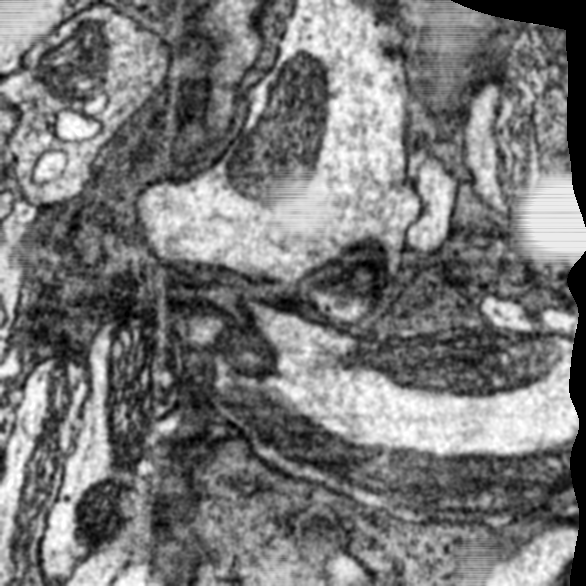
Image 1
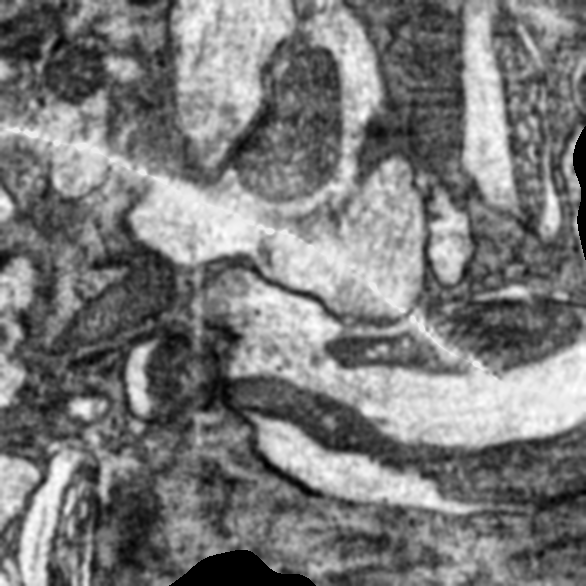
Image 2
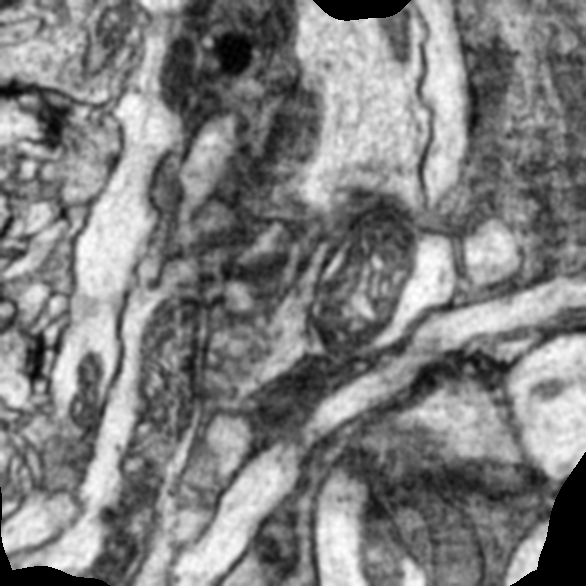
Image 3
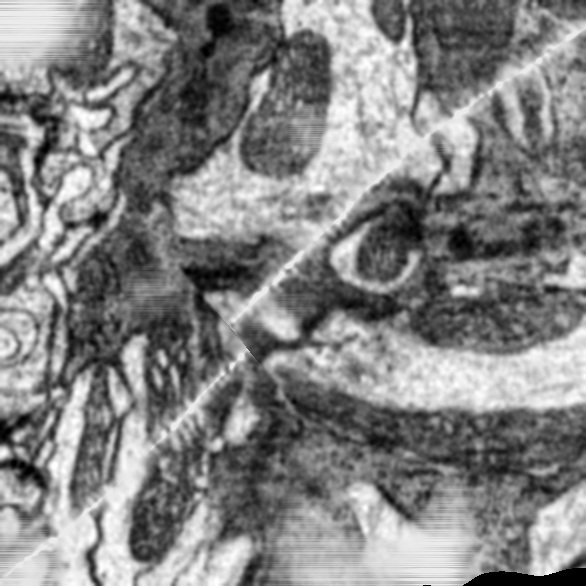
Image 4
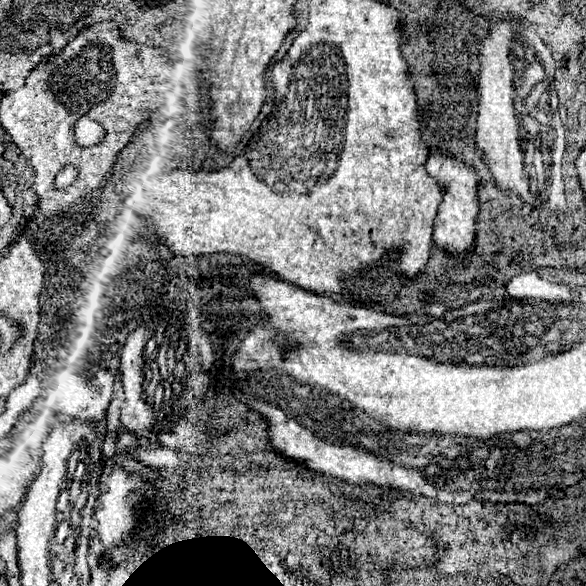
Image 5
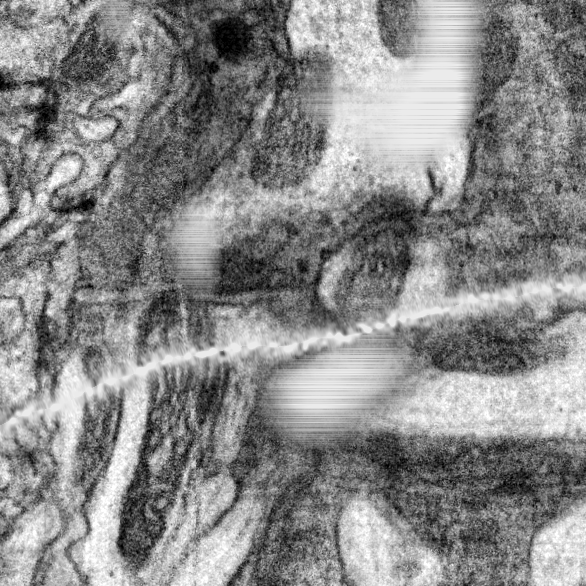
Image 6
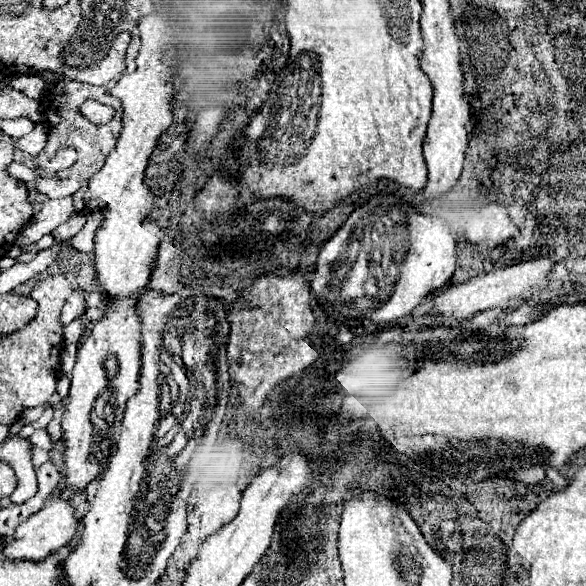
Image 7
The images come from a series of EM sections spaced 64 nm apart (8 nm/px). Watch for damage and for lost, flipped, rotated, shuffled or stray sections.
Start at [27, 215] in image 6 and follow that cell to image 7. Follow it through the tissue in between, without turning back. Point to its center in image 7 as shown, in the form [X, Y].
[54, 213]

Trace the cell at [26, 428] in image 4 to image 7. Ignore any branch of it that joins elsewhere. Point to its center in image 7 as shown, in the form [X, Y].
[41, 440]

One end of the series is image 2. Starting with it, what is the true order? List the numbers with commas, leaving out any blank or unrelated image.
2, 5, 1, 4, 6, 7, 3

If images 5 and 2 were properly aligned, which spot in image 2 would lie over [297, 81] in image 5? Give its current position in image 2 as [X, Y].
[287, 85]

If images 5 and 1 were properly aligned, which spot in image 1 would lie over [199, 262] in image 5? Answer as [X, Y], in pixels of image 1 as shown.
[170, 272]

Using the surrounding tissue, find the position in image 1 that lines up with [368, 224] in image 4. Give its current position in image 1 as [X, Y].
[342, 261]

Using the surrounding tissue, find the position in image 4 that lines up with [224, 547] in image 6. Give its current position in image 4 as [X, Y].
[236, 551]

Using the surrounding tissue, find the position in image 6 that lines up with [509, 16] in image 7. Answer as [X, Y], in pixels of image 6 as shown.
[512, 26]

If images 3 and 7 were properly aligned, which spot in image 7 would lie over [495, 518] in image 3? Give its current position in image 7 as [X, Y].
[499, 493]

